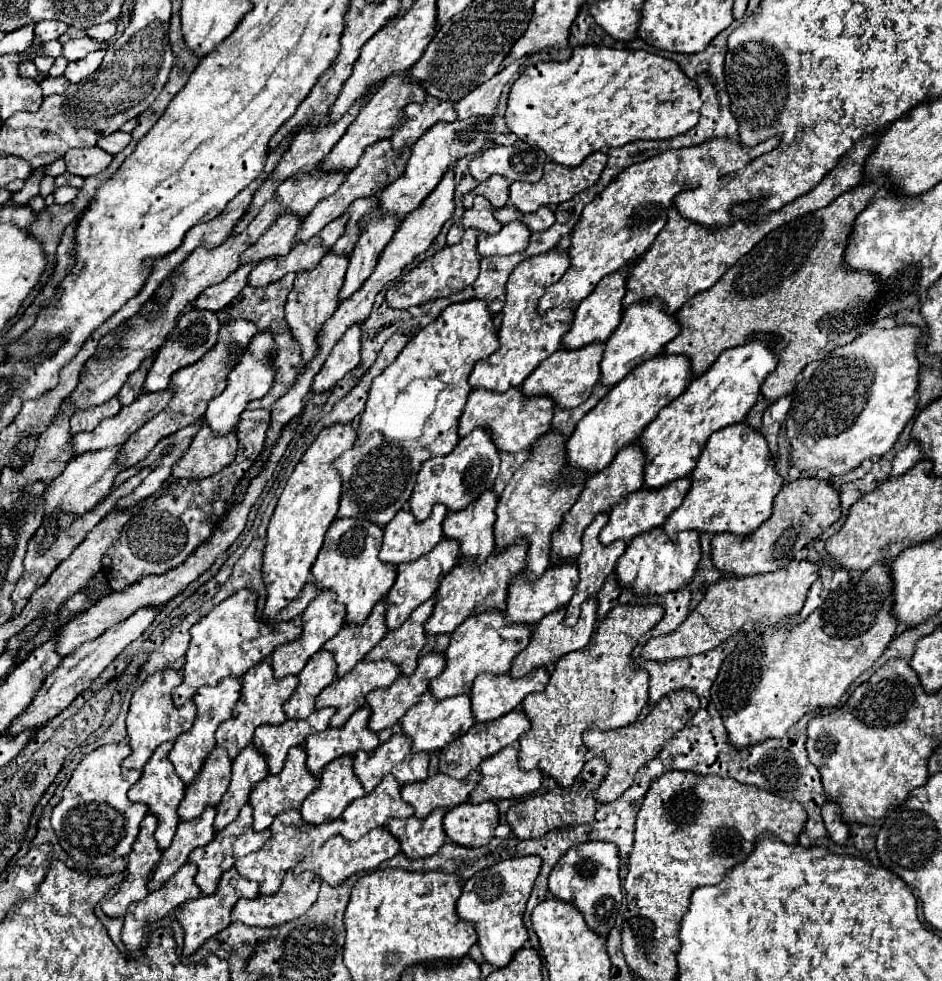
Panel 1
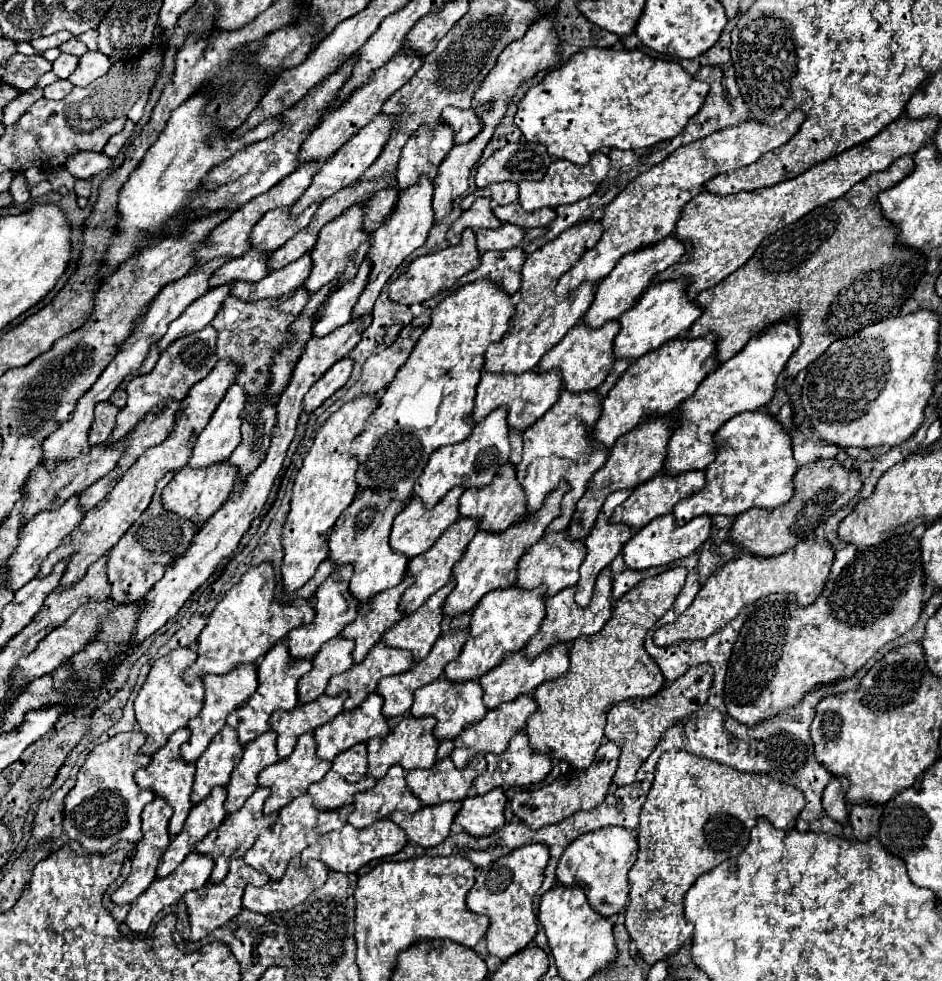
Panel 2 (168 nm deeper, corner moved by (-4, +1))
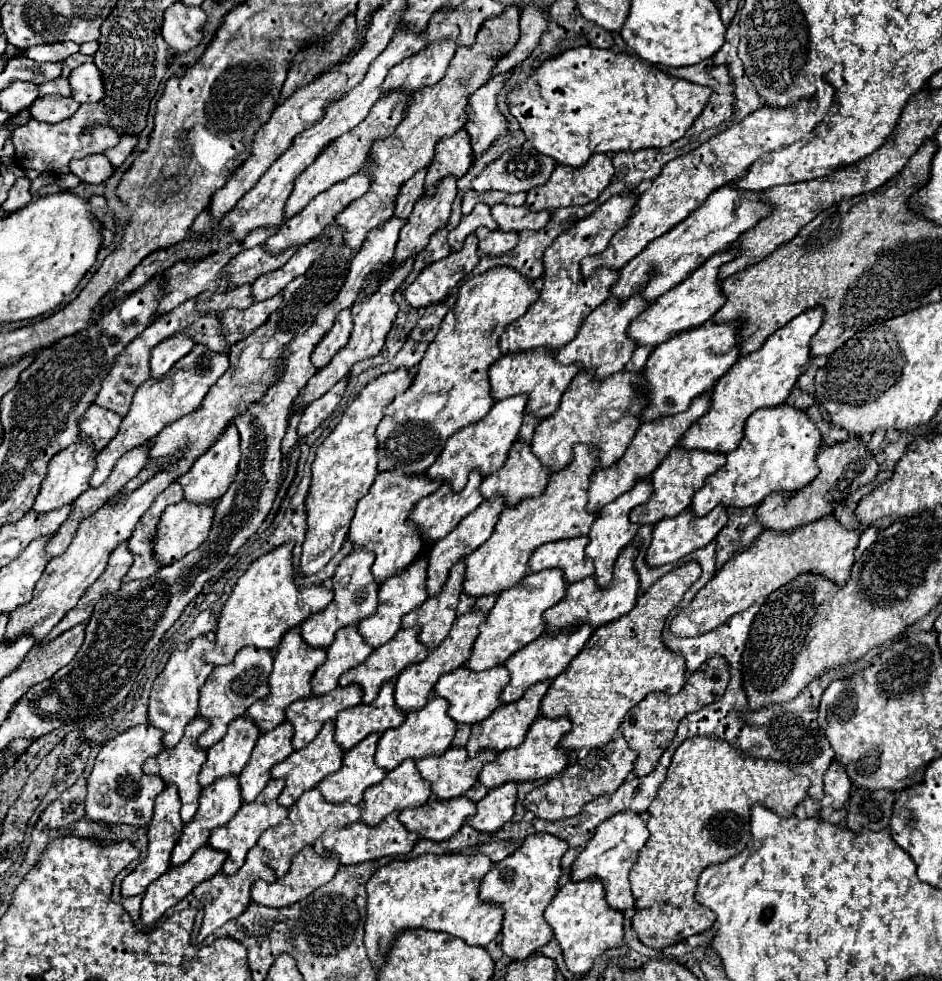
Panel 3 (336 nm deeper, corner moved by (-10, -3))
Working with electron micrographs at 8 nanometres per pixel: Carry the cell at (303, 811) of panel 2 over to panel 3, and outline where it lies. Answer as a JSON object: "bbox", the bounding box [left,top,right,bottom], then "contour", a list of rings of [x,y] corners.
{"bbox":[258,788,364,876],"contour":[[[312,788],[310,792],[300,796],[300,800],[294,802],[288,818],[282,824],[266,830],[260,836],[258,846],[266,852],[266,866],[270,870],[274,870],[276,876],[284,876],[290,870],[292,858],[302,848],[312,846],[326,830],[342,830],[342,828],[358,822],[362,816],[362,810],[364,810],[364,804],[356,804],[356,806],[354,804],[330,804],[322,798],[322,794],[316,788]]]}

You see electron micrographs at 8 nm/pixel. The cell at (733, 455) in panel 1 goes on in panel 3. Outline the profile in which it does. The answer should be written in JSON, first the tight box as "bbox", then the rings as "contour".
{"bbox":[690,404,820,516],"contour":[[[786,404],[756,410],[744,424],[744,438],[740,440],[738,448],[726,454],[728,462],[724,468],[706,480],[706,484],[694,494],[690,512],[694,516],[706,516],[706,512],[718,504],[748,508],[758,506],[774,492],[790,496],[802,490],[818,474],[816,454],[820,450],[820,442],[820,432],[808,420],[804,410],[796,410]]]}

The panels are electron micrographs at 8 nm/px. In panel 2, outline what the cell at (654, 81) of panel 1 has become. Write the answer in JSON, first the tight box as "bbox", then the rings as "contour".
{"bbox":[514,48,710,166],"contour":[[[584,48],[584,52],[576,52],[566,64],[552,68],[538,86],[526,92],[518,104],[514,124],[528,142],[544,144],[550,156],[582,166],[600,148],[646,148],[678,136],[686,122],[702,108],[708,92],[710,86],[694,80],[678,62],[654,60],[640,50]]]}

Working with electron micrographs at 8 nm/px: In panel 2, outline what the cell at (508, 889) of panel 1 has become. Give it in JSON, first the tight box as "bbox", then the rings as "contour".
{"bbox":[466,844,548,960],"contour":[[[526,844],[510,854],[494,860],[486,868],[478,870],[476,884],[466,896],[468,908],[474,914],[486,914],[490,916],[490,928],[486,932],[488,952],[492,956],[498,956],[500,960],[510,958],[512,954],[526,948],[538,930],[536,916],[534,916],[534,896],[544,880],[544,868],[548,864],[548,846],[546,844]]]}

